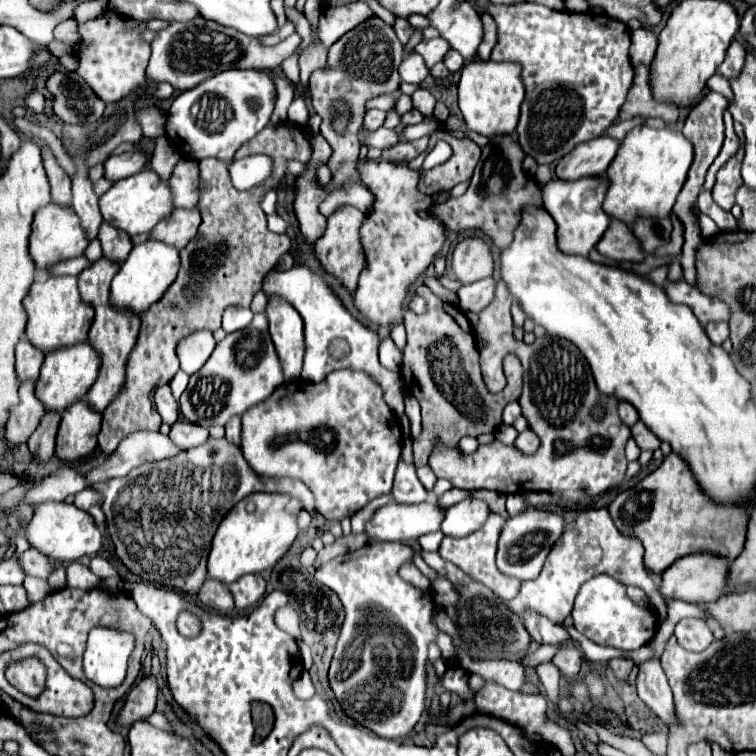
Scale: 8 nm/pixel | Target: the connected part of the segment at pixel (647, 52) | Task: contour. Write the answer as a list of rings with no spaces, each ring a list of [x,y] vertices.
[[[640,28],[640,30],[632,30],[632,46],[630,46],[630,58],[632,64],[640,66],[640,64],[648,64],[654,58],[658,40],[656,34],[648,28]]]

